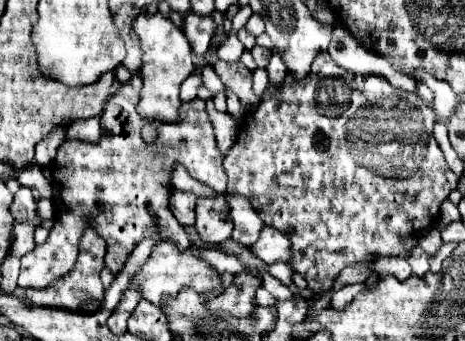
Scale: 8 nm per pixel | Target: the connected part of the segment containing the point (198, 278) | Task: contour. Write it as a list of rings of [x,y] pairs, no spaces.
[[[173,241],[157,243],[151,249],[149,259],[135,271],[129,285],[135,285],[143,293],[143,299],[151,301],[157,307],[161,307],[163,297],[175,297],[181,289],[187,289],[187,287],[195,289],[197,293],[209,293],[209,291],[221,289],[221,277],[209,267],[209,263],[205,263],[197,257],[195,249],[199,249],[199,247],[191,245],[187,251],[179,251]]]

